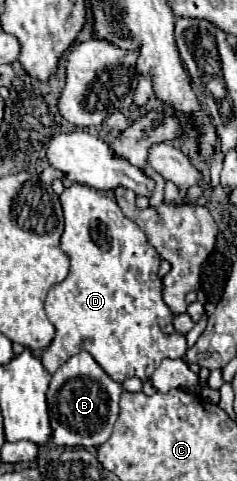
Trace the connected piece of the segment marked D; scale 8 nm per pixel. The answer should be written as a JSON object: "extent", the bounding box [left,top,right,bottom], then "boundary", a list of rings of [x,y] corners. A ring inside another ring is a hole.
{"extent":[42,184,186,382],"boundary":[[[84,184],[66,186],[60,194],[60,204],[64,210],[64,234],[60,248],[70,258],[70,272],[64,282],[50,288],[46,298],[46,314],[56,328],[52,344],[42,352],[42,364],[46,370],[54,374],[62,362],[86,350],[110,378],[124,382],[134,376],[140,380],[148,378],[164,358],[182,358],[186,352],[186,336],[168,336],[162,330],[172,322],[174,314],[162,298],[162,278],[158,276],[160,256],[148,244],[144,230],[122,214],[114,198]]]}

